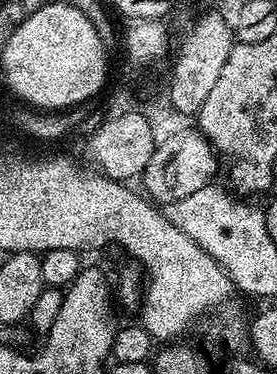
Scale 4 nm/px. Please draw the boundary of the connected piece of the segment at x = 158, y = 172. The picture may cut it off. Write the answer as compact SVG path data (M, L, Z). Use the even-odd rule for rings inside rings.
M197 127L182 128L155 143L147 168L140 175L140 183L146 187L145 195L155 205L165 206L180 198L188 198L188 194L196 194L196 190L207 187L213 181L210 179L218 172L218 160L220 161L219 153L215 152Z

